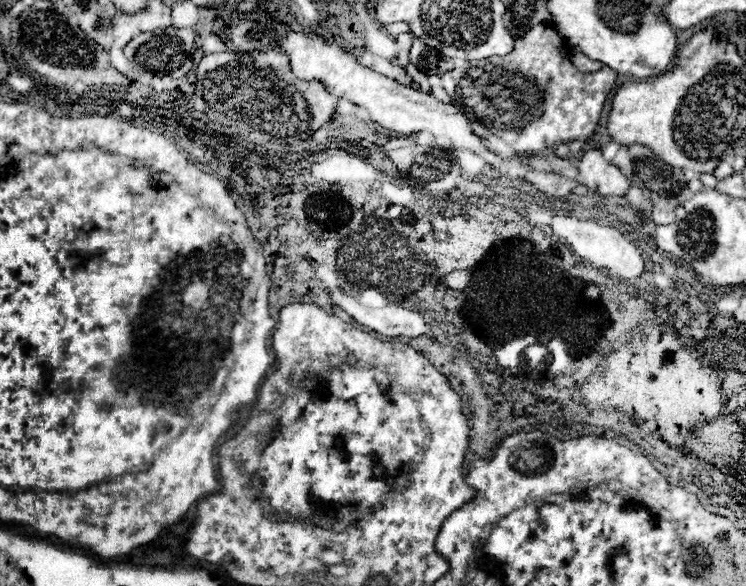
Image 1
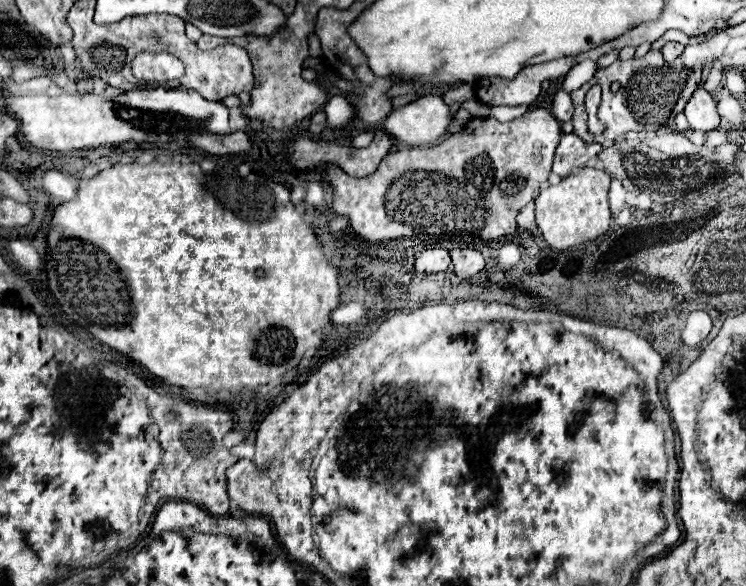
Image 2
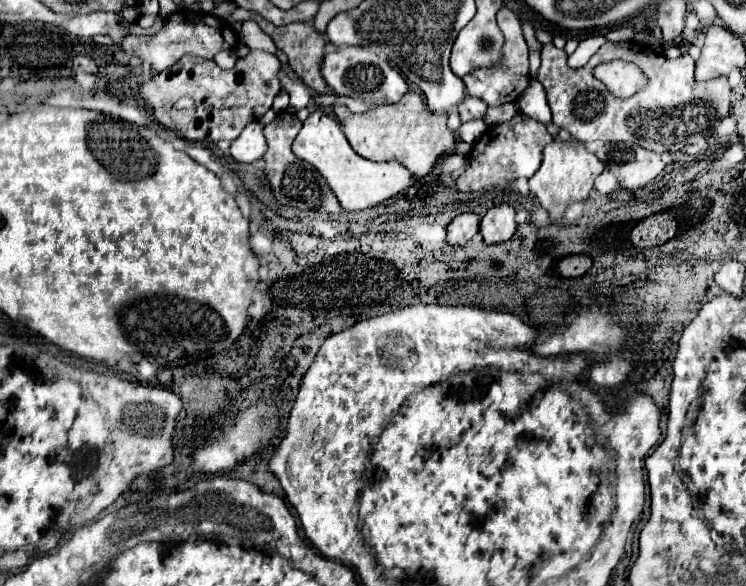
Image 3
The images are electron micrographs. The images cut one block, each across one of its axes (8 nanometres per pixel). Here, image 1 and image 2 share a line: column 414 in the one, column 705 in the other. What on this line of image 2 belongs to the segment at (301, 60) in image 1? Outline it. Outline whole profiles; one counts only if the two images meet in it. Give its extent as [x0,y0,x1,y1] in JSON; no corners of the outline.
[684,90,720,132]

